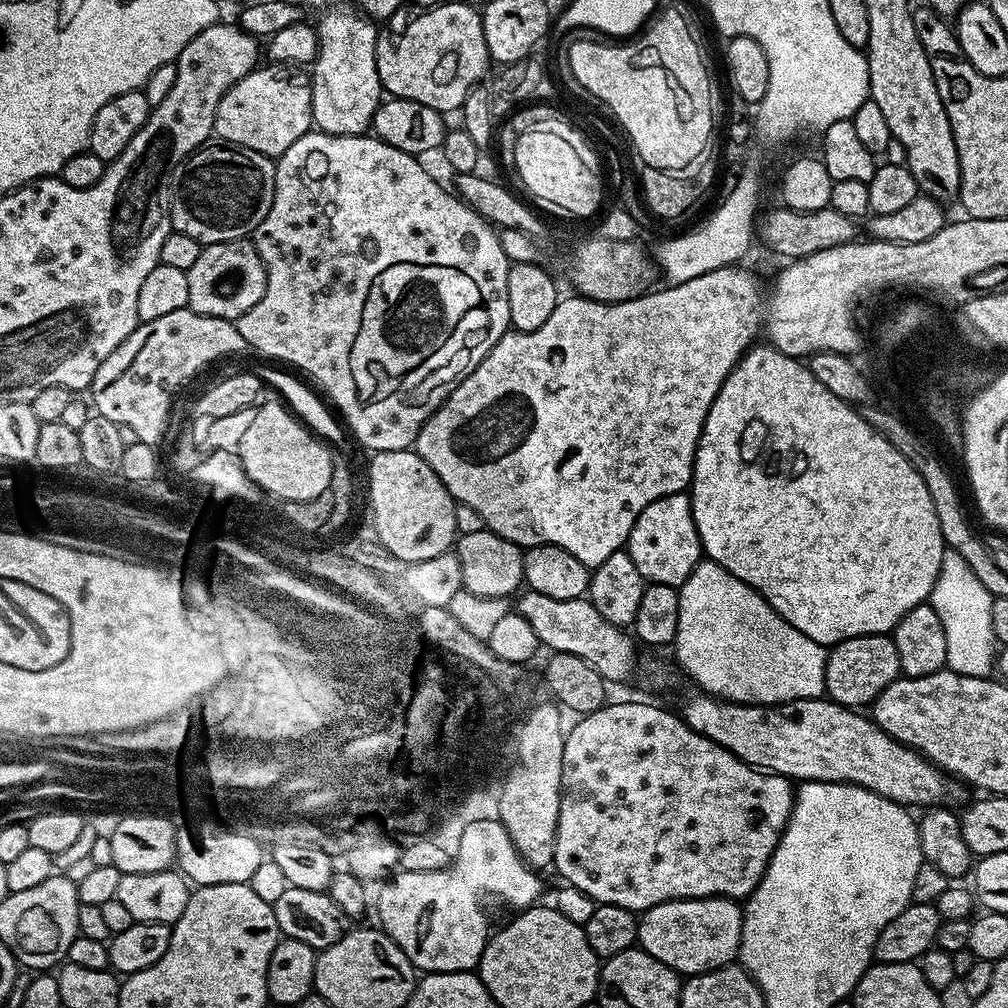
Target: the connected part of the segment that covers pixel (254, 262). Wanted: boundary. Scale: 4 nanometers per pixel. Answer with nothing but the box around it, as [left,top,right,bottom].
[188,239,266,322]

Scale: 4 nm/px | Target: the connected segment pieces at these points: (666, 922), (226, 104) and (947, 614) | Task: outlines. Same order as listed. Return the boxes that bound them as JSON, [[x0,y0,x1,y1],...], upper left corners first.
[[638,896,744,977],[214,63,313,158],[930,550,998,676]]

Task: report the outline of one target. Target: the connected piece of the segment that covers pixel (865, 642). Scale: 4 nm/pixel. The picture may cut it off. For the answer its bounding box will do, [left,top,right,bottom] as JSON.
[824,635,901,709]

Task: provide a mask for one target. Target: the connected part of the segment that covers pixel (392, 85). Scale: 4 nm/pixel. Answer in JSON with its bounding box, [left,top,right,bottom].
[376,4,490,114]

